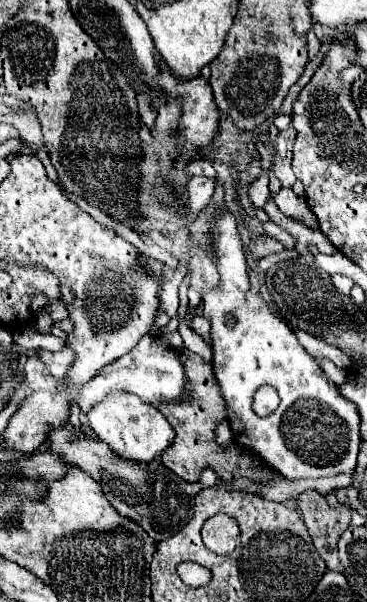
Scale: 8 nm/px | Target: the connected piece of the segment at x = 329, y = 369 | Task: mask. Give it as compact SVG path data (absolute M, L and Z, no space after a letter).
M319 359L317 361L317 365L319 365L319 369L331 379L331 381L335 381L335 385L339 385L339 383L343 383L345 381L345 377L347 377L347 373L343 371L343 369L339 369L333 361L329 361L329 359Z

